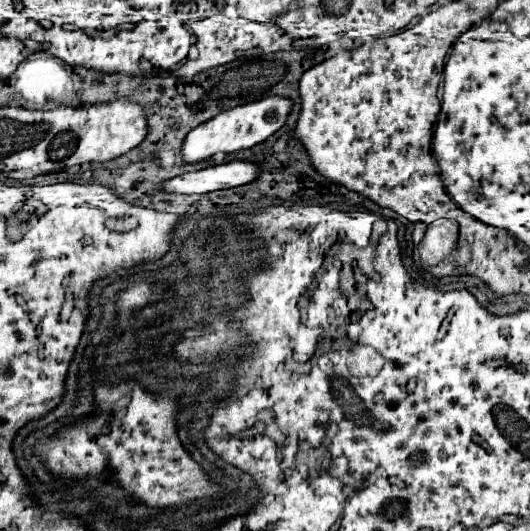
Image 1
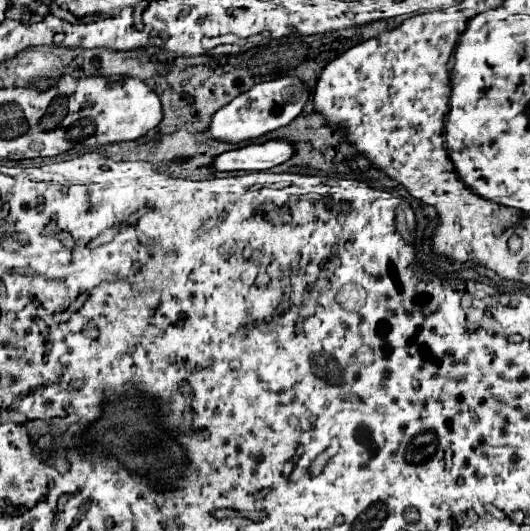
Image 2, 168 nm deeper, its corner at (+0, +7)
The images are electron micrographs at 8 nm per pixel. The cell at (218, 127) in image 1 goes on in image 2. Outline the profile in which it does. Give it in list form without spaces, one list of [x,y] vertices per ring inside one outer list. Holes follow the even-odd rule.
[[[280,77],[280,79],[268,81],[268,83],[254,85],[250,91],[238,95],[232,103],[222,107],[212,117],[208,133],[214,139],[228,141],[228,143],[240,143],[246,139],[260,137],[264,133],[270,133],[270,131],[294,121],[302,113],[308,97],[310,97],[310,91],[304,85],[304,81],[298,77]]]

